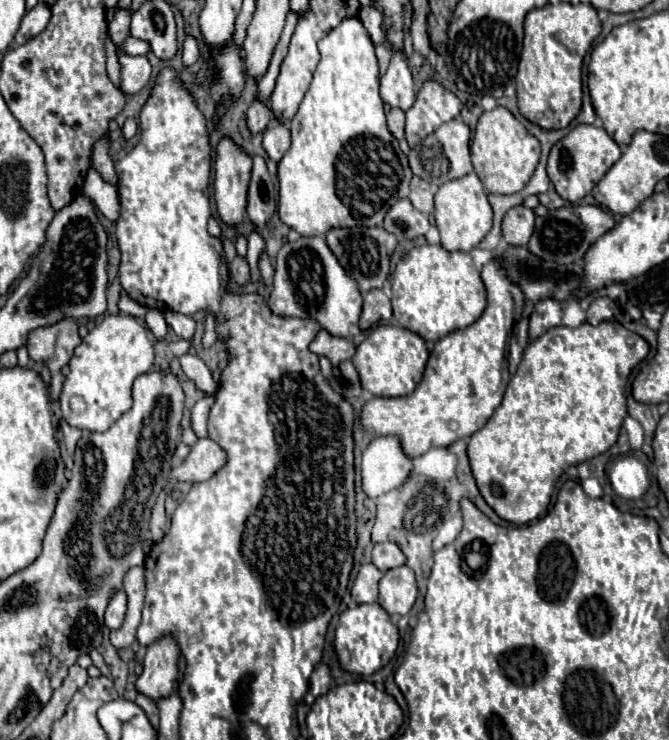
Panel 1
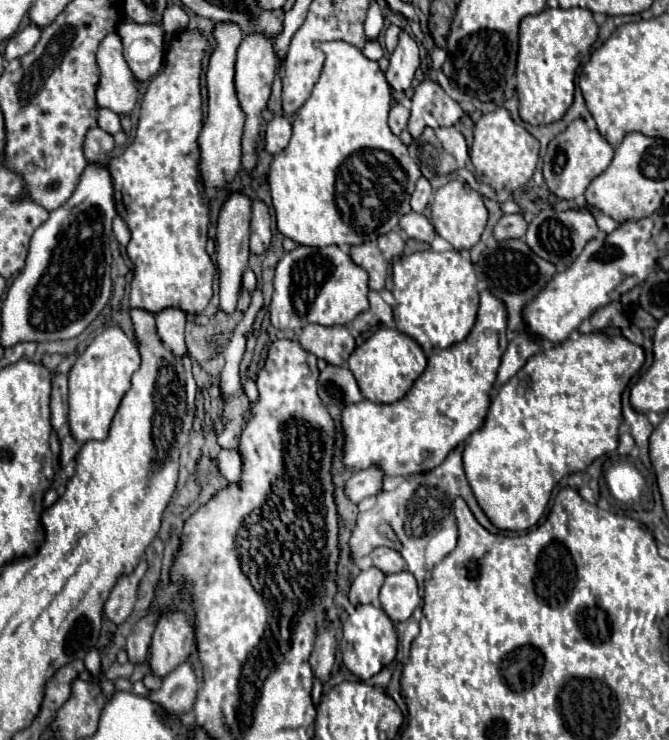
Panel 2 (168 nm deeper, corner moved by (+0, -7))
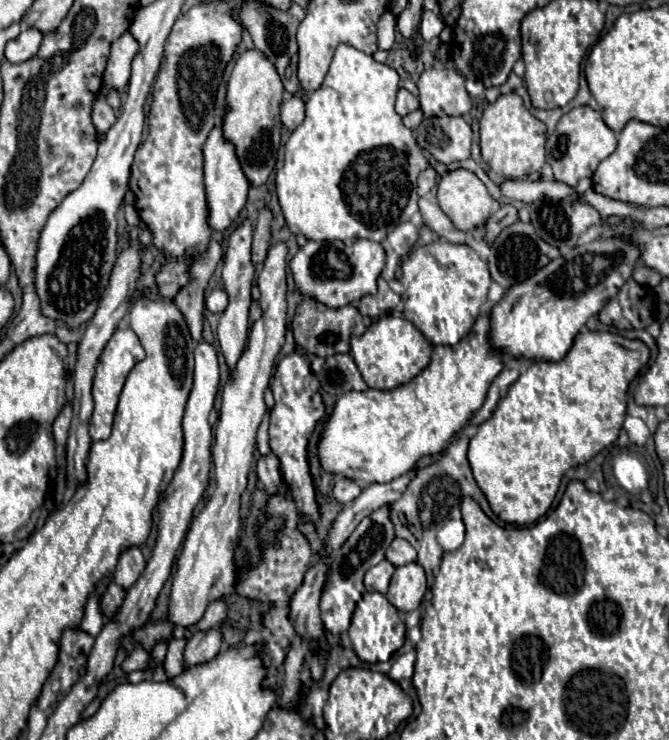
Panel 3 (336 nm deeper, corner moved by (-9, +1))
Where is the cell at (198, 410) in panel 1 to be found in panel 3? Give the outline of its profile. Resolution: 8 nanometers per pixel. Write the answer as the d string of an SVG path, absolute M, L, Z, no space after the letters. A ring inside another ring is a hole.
M266 411L260 427L258 427L258 433L256 433L256 447L260 451L260 455L268 455L270 453L270 447L268 447L268 415L270 411Z

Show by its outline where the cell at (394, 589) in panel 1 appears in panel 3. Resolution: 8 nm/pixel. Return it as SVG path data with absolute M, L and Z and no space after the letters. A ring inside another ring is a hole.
M408 563L394 571L386 597L398 611L408 613L418 609L424 593L426 593L424 569L418 563Z

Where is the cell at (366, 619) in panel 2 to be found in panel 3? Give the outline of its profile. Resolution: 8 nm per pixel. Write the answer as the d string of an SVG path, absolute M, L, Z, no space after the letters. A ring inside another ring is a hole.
M364 593L362 601L356 605L356 611L352 615L348 637L354 645L356 655L364 663L380 663L388 661L404 645L406 627L398 617L398 609L382 593Z

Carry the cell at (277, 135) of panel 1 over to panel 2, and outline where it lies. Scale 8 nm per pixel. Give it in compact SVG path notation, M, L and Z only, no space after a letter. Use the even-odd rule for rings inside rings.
M275 115L267 123L267 129L265 129L265 145L267 145L267 151L271 155L277 155L279 151L283 151L283 147L287 147L289 139L291 139L291 121L289 121L289 117Z

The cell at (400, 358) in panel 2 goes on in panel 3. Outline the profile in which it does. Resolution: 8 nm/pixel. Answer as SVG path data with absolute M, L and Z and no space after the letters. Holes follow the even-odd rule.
M380 317L378 323L372 323L364 335L350 339L350 355L354 357L364 381L372 389L396 389L398 385L414 379L428 363L432 355L432 345L428 339L406 319L402 317Z

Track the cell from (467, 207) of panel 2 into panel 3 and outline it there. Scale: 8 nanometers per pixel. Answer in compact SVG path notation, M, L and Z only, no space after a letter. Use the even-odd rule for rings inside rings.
M454 169L438 183L438 205L456 229L472 231L486 223L494 199L472 171Z

